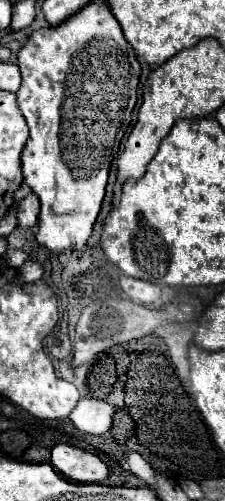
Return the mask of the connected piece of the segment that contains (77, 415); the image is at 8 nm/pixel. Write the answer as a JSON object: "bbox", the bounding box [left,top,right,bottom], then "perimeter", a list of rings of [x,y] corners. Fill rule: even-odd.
{"bbox":[68,397,114,435],"perimeter":[[[82,397],[72,409],[72,413],[68,415],[68,419],[82,433],[102,435],[112,427],[112,415],[114,415],[114,409],[106,401]]]}

